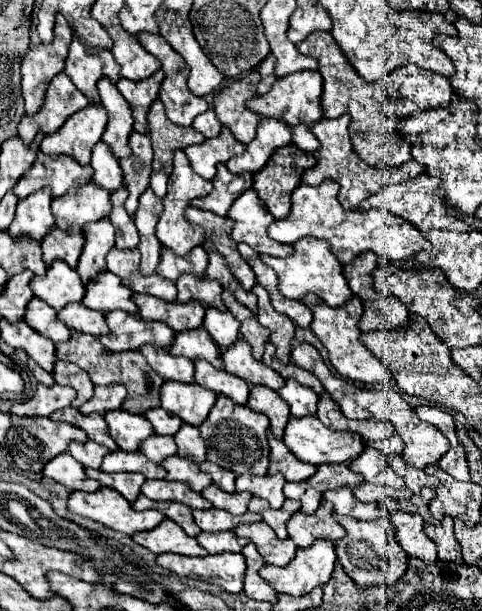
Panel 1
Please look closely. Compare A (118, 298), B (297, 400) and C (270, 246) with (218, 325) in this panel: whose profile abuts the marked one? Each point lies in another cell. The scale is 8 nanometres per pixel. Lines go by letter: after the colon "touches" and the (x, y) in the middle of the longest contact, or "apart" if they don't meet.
A: apart
B: apart
C: apart

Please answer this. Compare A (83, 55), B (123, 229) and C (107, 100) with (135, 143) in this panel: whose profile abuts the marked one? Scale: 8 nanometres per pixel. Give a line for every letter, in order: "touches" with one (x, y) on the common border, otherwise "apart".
A: apart
B: touches (125, 200)
C: touches (128, 146)

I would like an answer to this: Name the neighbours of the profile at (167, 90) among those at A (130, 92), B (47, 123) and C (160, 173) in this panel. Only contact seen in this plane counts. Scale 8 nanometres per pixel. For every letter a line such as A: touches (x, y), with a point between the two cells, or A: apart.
A: touches (161, 82)
B: apart
C: touches (169, 118)

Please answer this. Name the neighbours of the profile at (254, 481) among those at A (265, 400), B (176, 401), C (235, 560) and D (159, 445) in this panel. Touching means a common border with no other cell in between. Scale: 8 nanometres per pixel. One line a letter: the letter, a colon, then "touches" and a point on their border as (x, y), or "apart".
A: apart
B: apart
C: apart
D: apart

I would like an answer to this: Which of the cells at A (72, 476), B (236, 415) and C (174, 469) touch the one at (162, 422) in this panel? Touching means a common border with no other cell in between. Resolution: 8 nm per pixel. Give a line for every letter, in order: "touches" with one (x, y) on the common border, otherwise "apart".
A: apart
B: apart
C: apart

